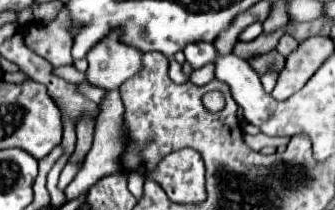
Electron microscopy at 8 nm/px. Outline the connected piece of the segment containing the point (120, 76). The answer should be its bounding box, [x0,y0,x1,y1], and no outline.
[85,32,141,90]

